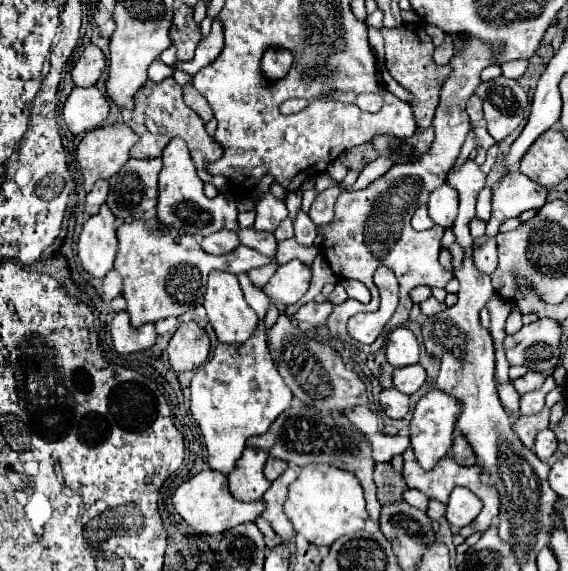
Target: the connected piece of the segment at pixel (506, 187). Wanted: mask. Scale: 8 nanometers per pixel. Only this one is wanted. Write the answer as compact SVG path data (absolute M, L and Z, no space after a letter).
M514 170L508 174L508 178L502 178L494 186L494 198L492 198L492 216L486 226L484 238L496 236L498 226L508 220L520 216L524 210L538 210L546 202L546 188L524 176L522 172Z

